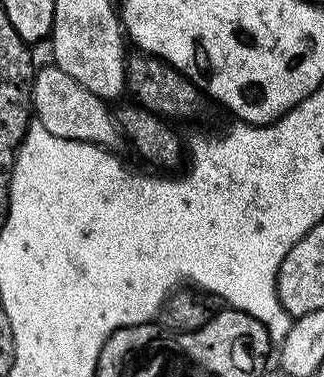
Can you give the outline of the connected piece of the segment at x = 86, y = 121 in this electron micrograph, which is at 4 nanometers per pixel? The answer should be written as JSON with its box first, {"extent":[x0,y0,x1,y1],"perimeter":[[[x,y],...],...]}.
{"extent":[31,65,121,148],"perimeter":[[[54,65],[40,66],[31,83],[31,101],[34,118],[53,137],[65,137],[82,143],[96,143],[99,147],[118,148],[121,132],[113,111],[101,96],[95,96],[84,85],[69,77],[68,73]]]}

